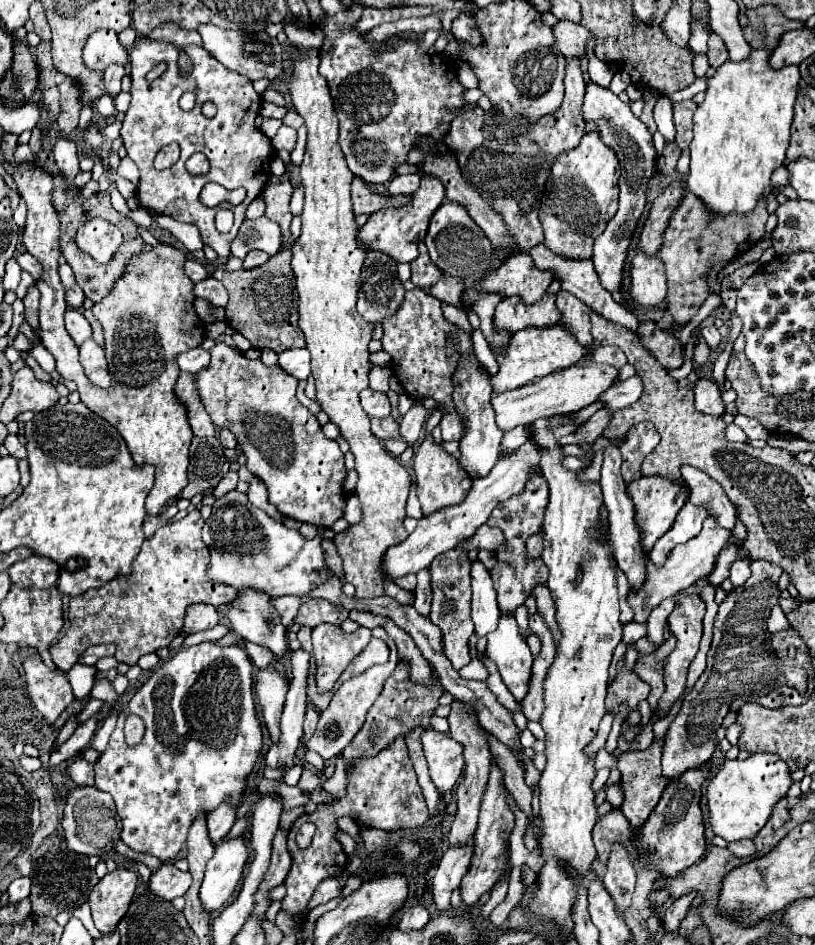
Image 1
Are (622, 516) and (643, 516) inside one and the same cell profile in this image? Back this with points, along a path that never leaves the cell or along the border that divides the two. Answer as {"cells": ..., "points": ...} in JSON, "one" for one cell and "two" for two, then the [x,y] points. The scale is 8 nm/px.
{"cells":"two","points":[[627,485],[627,495],[629,496],[629,501],[632,501],[633,504],[633,521],[637,526],[638,544],[641,546],[641,553],[645,555]]}

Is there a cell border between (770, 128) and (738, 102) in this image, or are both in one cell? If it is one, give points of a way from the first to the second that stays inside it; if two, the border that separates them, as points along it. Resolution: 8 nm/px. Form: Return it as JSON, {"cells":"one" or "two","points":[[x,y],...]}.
{"cells":"one","points":[[754,118]]}

